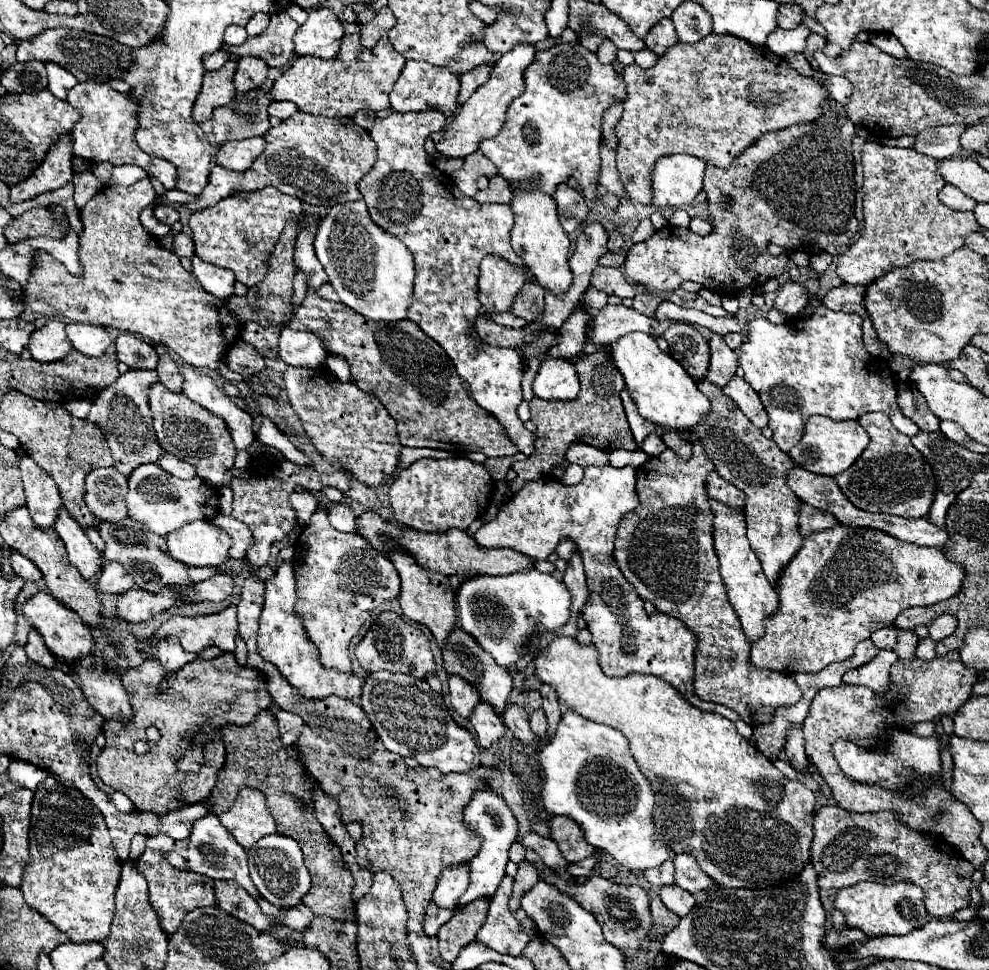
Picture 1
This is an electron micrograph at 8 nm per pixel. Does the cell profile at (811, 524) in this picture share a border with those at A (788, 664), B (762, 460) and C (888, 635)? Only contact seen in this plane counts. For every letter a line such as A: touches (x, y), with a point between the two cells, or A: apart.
A: touches (822, 529)
B: touches (797, 521)
C: apart

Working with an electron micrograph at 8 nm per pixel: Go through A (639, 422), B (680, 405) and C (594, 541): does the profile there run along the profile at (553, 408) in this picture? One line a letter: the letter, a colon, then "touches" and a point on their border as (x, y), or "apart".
A: touches (627, 419)
B: touches (617, 367)
C: touches (527, 481)

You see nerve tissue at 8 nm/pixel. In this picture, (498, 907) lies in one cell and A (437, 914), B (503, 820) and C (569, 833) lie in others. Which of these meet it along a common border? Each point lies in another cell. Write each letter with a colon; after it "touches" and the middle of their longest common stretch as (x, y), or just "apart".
A: apart
B: touches (498, 886)
C: apart

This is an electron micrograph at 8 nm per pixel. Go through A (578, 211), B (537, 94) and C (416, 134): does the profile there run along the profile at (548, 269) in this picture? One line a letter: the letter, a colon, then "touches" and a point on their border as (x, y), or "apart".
A: touches (558, 216)
B: touches (542, 191)
C: touches (510, 234)

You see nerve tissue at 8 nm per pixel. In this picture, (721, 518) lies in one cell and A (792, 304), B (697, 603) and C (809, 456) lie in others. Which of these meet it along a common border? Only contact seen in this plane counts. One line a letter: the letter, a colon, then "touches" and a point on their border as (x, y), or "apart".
A: apart
B: touches (721, 577)
C: apart

